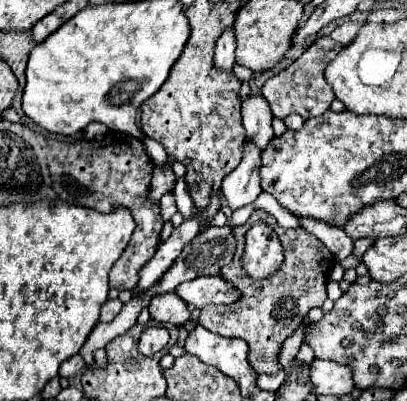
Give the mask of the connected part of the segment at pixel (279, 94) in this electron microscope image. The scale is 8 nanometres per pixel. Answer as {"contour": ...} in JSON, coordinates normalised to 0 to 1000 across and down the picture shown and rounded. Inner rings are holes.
{"contour":[[[808,90],[779,95],[710,170],[700,170],[695,180],[686,180],[666,200],[656,200],[651,214],[641,219],[641,234],[666,259],[666,279],[681,294],[700,294],[715,279],[730,279],[744,289],[744,299],[794,284],[823,249],[823,234],[818,234],[813,214],[799,204],[794,180],[799,180],[803,160],[838,130],[838,120],[843,115],[828,110],[823,100],[813,100]]]}

